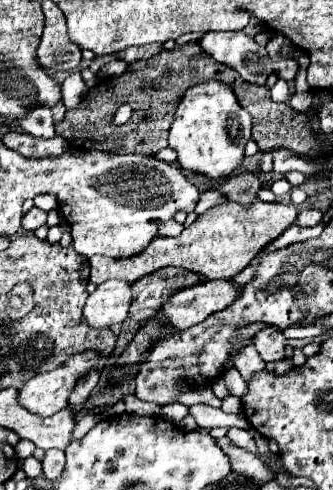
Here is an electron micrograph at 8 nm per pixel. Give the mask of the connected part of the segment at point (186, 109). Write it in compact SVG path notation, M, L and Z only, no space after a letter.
M207 80L189 88L181 98L175 120L169 128L169 148L177 152L177 164L215 180L233 174L233 170L241 164L243 148L249 138L251 116L237 102L233 88L221 80Z

